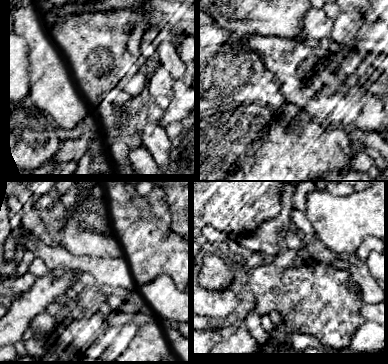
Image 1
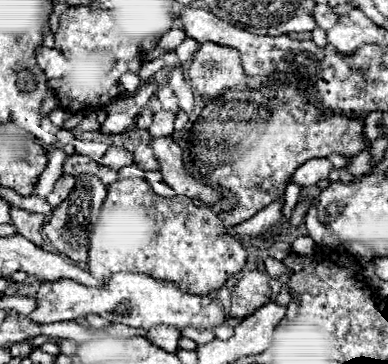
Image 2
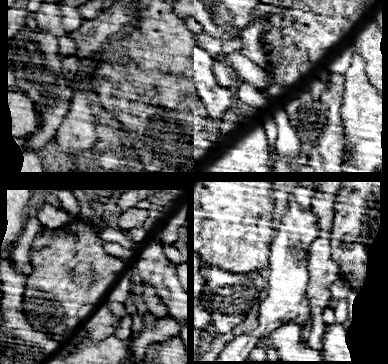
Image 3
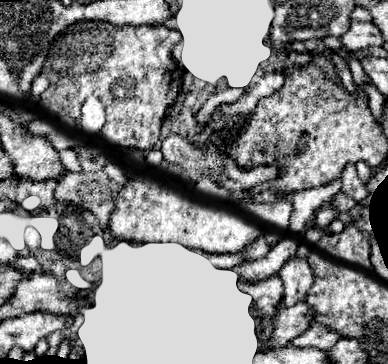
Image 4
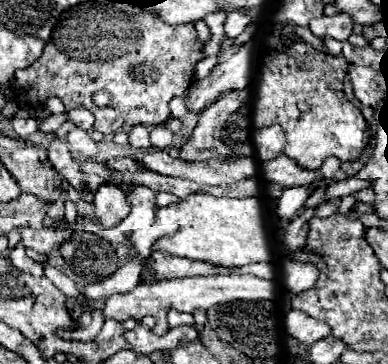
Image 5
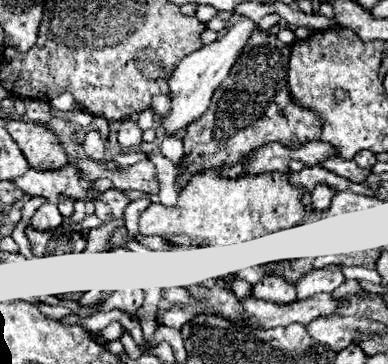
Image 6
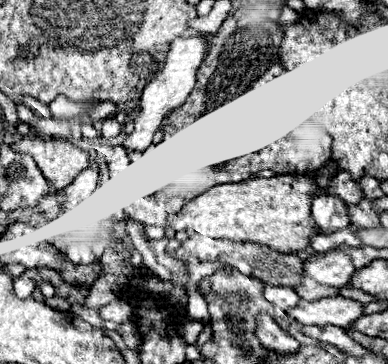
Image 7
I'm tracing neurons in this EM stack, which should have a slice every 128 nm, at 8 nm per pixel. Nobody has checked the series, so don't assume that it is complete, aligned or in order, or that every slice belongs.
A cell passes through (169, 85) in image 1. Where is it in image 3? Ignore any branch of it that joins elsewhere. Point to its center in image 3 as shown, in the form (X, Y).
(133, 217)

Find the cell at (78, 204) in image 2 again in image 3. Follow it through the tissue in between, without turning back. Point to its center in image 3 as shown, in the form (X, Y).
(229, 298)

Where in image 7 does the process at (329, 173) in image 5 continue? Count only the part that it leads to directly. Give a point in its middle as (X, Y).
(371, 187)

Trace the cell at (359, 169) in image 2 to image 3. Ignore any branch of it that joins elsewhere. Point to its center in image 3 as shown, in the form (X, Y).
(188, 5)

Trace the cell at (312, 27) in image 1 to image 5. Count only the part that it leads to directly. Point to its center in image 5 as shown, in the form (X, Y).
(339, 28)

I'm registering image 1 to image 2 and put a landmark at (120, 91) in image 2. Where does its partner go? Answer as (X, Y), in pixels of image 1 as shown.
(124, 97)

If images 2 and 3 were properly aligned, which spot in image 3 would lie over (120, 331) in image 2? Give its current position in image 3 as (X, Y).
(318, 253)

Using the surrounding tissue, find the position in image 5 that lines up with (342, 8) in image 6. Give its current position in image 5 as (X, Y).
(298, 24)

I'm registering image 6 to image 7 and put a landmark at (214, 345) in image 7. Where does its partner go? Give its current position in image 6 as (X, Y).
(198, 338)

